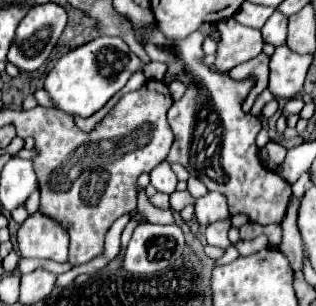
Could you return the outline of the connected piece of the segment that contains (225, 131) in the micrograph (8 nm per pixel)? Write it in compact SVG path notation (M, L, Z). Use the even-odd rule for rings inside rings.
M157 26L145 34L145 52L155 62L165 62L165 76L179 80L187 86L181 100L173 102L169 110L169 124L175 134L175 142L167 160L179 162L187 172L199 178L211 192L221 192L229 200L231 214L247 214L251 222L261 226L279 224L287 210L287 200L291 196L291 184L269 170L255 146L255 136L261 130L261 118L241 110L241 100L249 92L247 82L237 82L229 74L209 68L203 58L203 40L207 32L195 30L183 40L169 40Z

